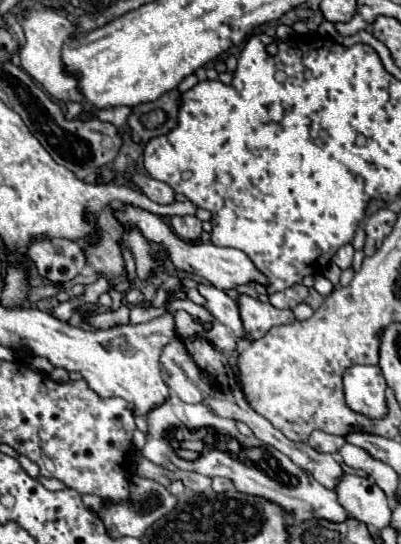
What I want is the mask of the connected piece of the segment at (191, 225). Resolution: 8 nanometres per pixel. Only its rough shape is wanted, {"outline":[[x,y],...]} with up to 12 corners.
{"outline":[[172,216],[174,232],[198,242],[202,222],[196,216]]}

